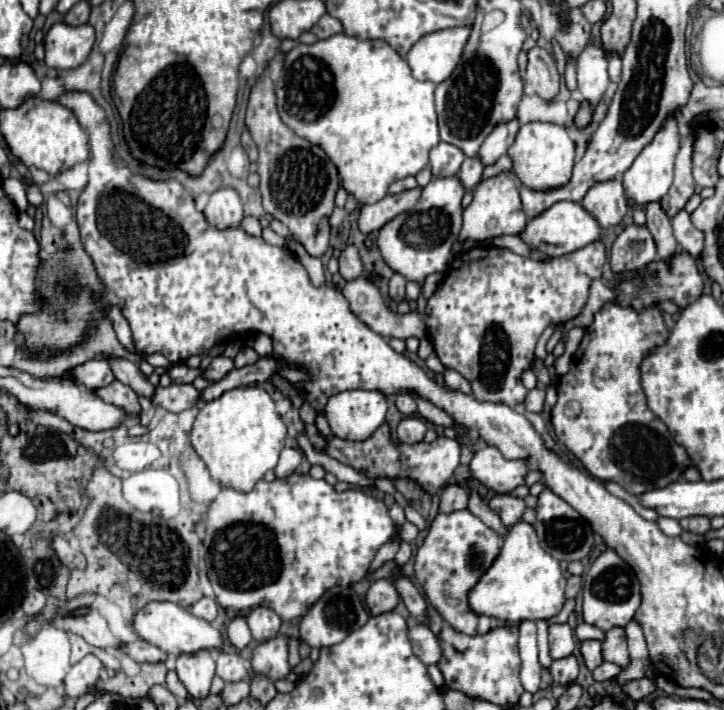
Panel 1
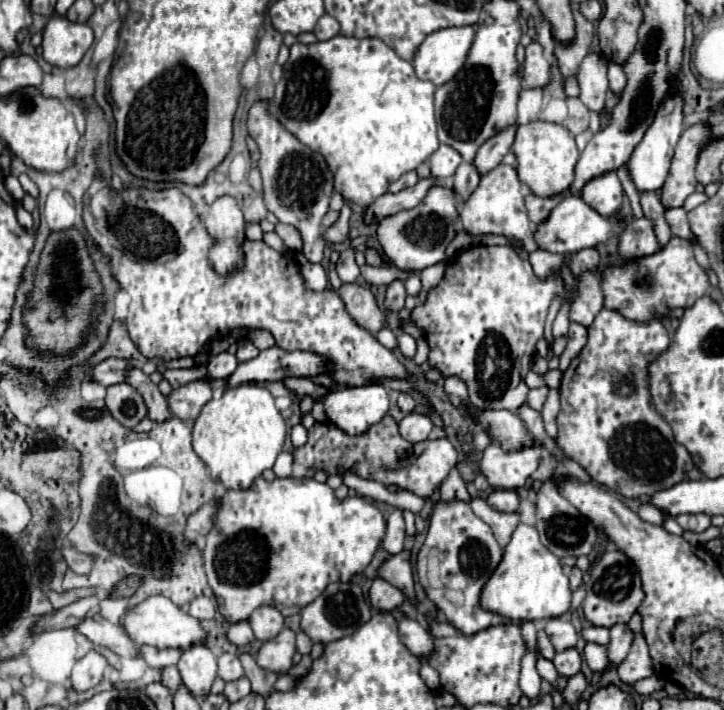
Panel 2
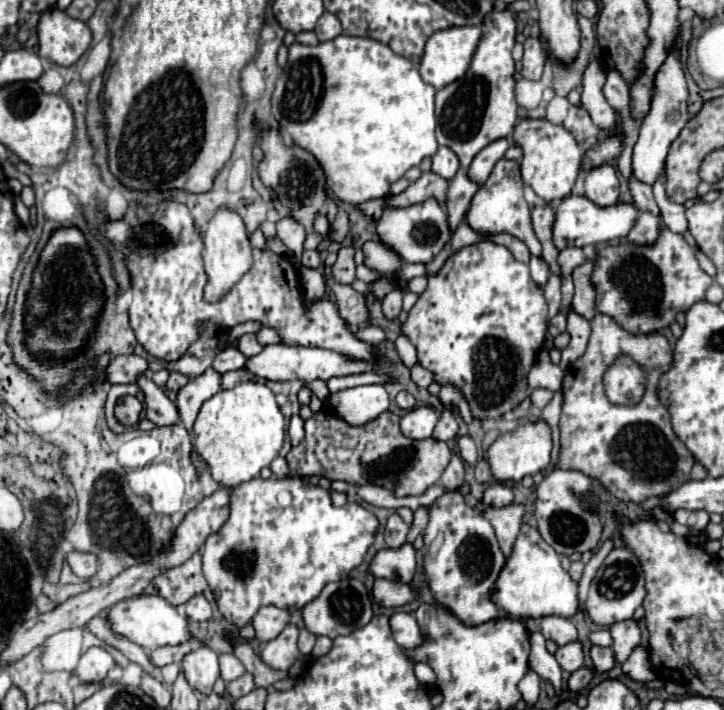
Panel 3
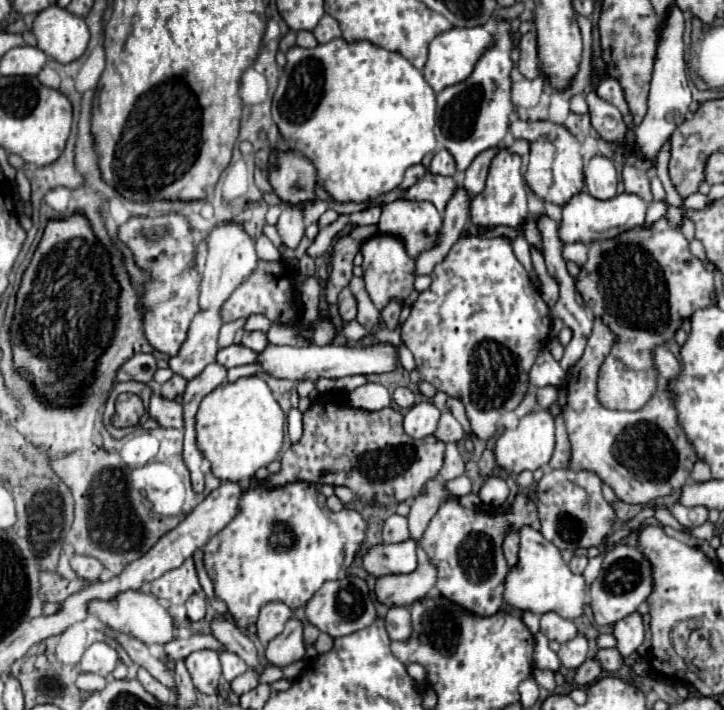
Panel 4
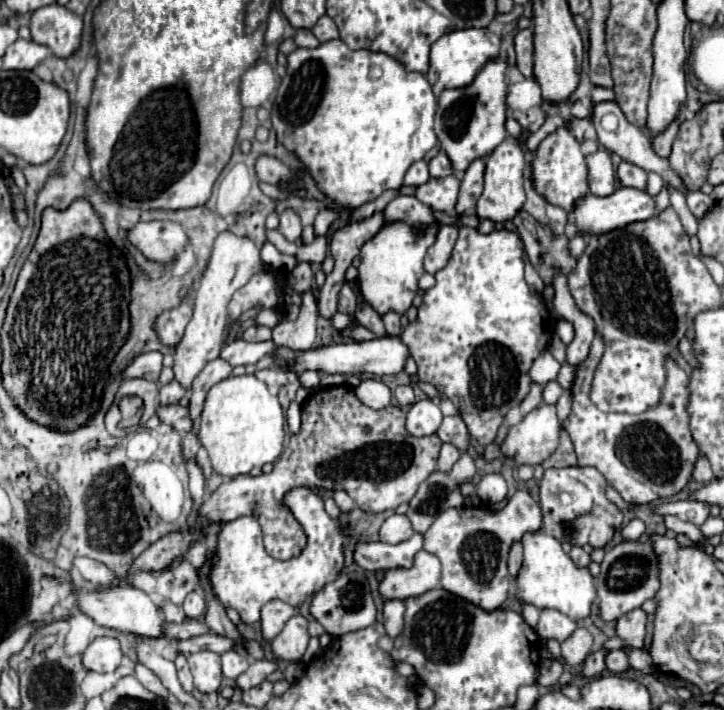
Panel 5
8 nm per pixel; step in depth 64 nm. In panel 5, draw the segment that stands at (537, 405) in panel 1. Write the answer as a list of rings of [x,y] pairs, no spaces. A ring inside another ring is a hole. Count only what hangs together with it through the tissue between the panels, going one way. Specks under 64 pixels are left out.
[[[556,380],[548,382],[546,388],[544,388],[544,402],[546,402],[546,404],[554,404],[554,402],[560,398],[562,392],[564,392],[564,390],[562,390],[562,386],[560,386]]]

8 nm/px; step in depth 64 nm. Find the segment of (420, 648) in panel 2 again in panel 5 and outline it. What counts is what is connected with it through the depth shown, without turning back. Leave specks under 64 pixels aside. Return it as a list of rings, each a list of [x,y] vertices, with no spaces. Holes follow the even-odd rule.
[[[386,600],[384,602],[384,628],[386,634],[396,638],[402,632],[404,624],[404,602],[402,600]]]

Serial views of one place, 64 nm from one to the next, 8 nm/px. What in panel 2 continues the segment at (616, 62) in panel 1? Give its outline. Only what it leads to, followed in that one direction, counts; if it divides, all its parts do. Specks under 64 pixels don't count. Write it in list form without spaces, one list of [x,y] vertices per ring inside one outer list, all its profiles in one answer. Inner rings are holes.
[[[618,64],[608,66],[608,82],[610,82],[610,90],[614,92],[614,96],[620,96],[620,92],[624,90],[624,84],[626,84],[626,76]]]

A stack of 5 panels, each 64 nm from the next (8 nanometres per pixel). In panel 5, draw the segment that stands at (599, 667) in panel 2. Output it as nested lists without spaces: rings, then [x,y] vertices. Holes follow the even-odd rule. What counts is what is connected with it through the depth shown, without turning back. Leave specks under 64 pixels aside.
[[[612,650],[612,652],[608,652],[608,656],[606,656],[606,666],[608,666],[610,672],[616,672],[616,674],[626,672],[626,670],[630,668],[630,664],[628,664],[628,654],[626,654],[624,650]]]

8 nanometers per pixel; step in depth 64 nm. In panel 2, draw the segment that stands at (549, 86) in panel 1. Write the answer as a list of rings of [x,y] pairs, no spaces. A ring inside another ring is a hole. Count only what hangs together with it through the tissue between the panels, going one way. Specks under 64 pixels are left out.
[[[532,40],[526,46],[526,60],[524,60],[524,82],[528,88],[536,88],[536,86],[546,86],[550,80],[550,70],[548,70],[548,62],[542,56],[542,46]]]

